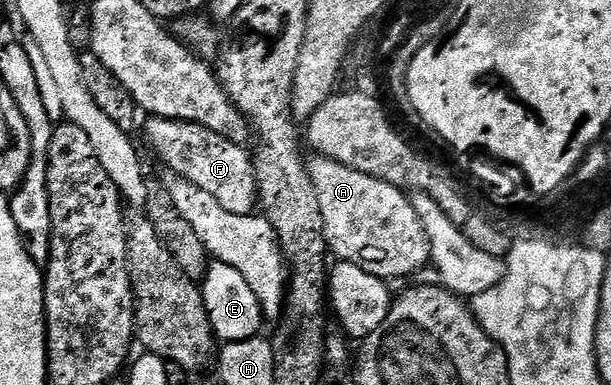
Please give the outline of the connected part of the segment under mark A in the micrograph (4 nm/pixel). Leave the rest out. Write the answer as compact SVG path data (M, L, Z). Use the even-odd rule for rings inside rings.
M315 154L307 160L309 178L313 182L313 190L317 190L317 202L321 202L321 218L323 219L323 237L332 257L342 263L361 266L369 274L379 277L384 282L392 282L398 276L411 276L423 267L428 267L431 258L431 247L425 234L425 226L421 218L417 218L408 193L401 188L394 188L381 178L373 178L369 174L361 174L361 170L353 170L341 162L333 162L329 158Z

